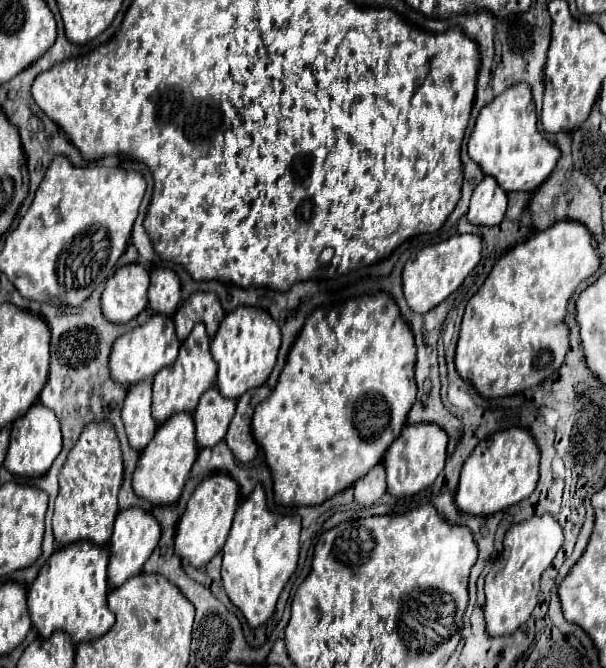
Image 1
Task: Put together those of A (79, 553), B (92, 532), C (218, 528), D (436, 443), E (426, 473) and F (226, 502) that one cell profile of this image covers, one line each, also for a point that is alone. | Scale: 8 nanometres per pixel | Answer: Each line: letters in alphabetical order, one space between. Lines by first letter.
A
B
C F
D E

